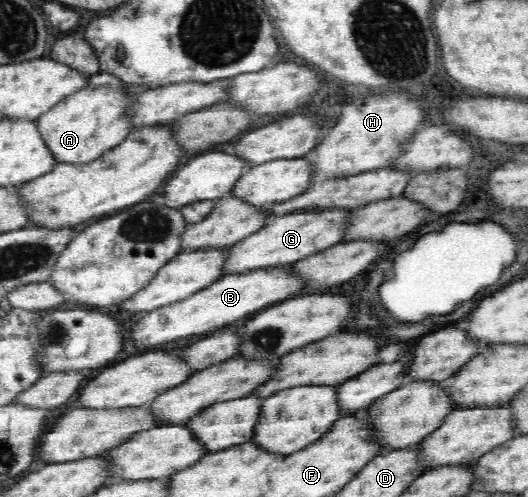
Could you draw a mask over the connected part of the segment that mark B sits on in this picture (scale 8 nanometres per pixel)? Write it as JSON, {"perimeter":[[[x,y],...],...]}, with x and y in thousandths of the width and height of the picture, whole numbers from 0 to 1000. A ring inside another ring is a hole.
{"perimeter":[[[530,535],[477,545],[466,553],[424,553],[354,602],[280,628],[280,636],[273,636],[265,648],[244,656],[246,680],[258,700],[277,704],[277,700],[326,692],[352,676],[386,672],[394,664],[413,664],[413,660],[424,660],[428,652],[439,652],[477,632],[481,624],[496,624],[508,612],[545,600],[549,592],[564,588],[564,575],[568,575],[564,561],[549,559],[549,553],[542,551],[540,537]]]}

